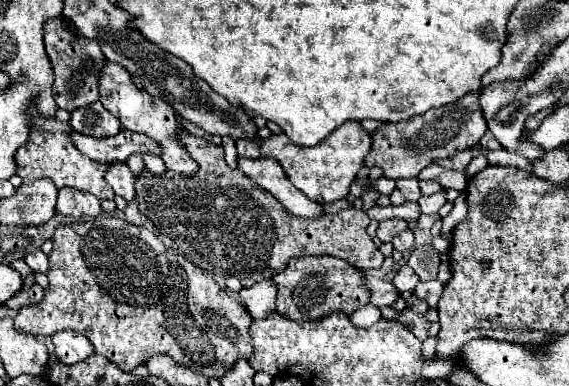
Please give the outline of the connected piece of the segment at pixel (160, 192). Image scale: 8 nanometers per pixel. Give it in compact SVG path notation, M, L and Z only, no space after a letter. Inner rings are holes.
M182 133L182 143L186 143L190 155L199 165L196 175L200 181L194 183L194 175L176 173L170 169L166 169L166 173L162 175L154 175L152 171L144 169L134 181L134 189L136 189L134 201L138 203L140 213L144 213L154 223L160 241L168 249L174 249L176 253L186 255L186 259L190 259L210 275L236 277L236 279L252 277L254 281L272 279L278 271L286 267L290 259L306 257L306 255L334 255L362 271L378 269L384 263L384 255L378 251L372 237L366 233L370 219L364 211L348 207L334 215L322 213L322 217L318 219L298 219L294 215L288 215L282 209L282 203L278 203L278 199L274 199L268 191L260 189L258 185L254 185L238 169L232 169L226 165L222 147L210 141L206 141L206 147L204 147L202 141L206 139L194 137L190 133Z

